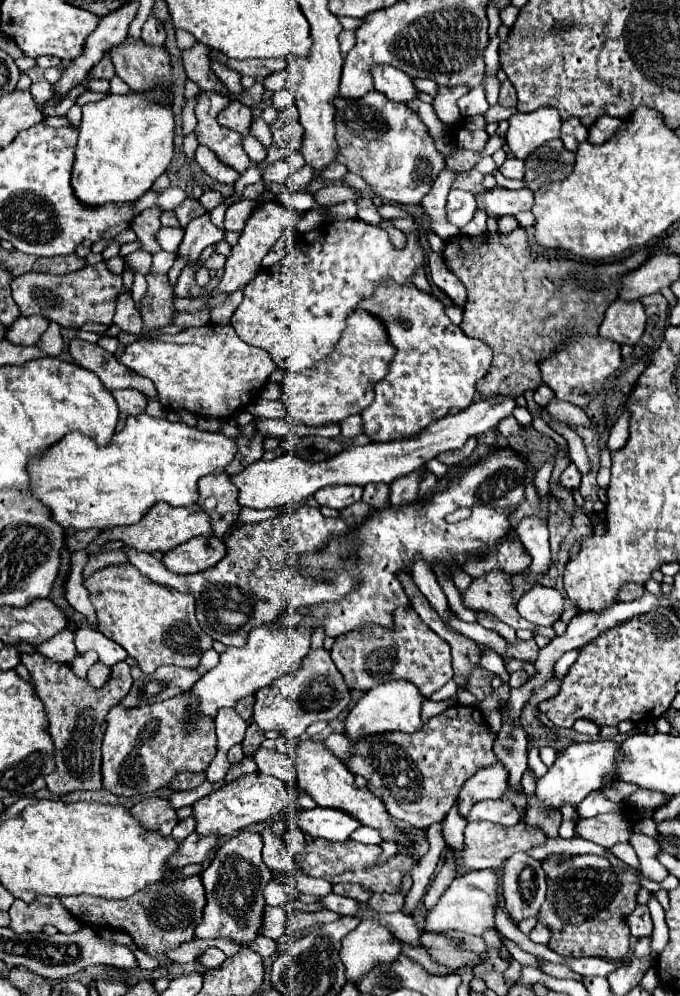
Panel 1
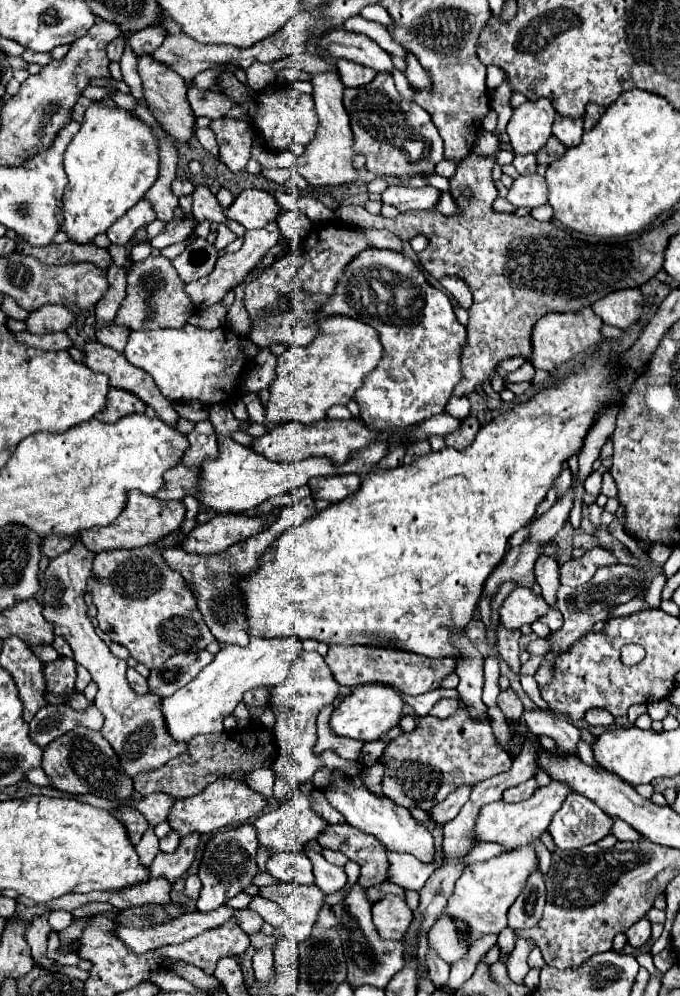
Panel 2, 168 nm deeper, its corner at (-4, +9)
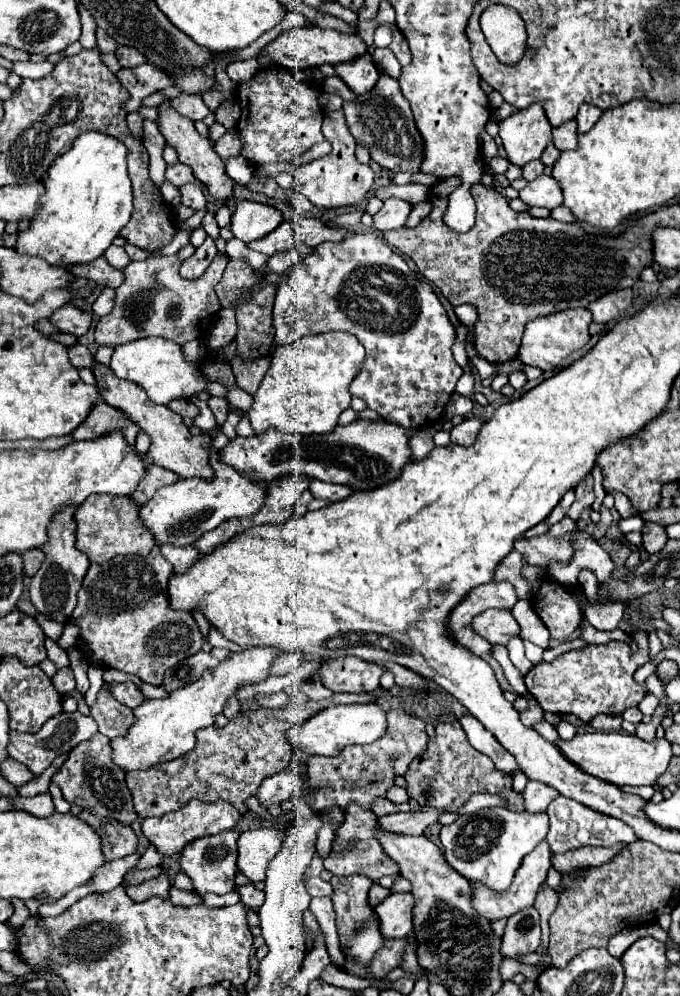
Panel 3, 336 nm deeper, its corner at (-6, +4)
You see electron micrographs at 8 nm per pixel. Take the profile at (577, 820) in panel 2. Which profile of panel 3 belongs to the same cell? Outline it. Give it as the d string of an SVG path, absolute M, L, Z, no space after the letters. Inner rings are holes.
M557 796L549 808L547 808L549 820L551 820L551 828L547 832L547 842L551 852L571 852L571 848L583 848L583 846L613 846L613 844L631 844L637 840L637 836L633 834L633 830L623 824L617 818L611 818L607 814L595 812L587 806L583 806L577 800L565 798L565 796Z

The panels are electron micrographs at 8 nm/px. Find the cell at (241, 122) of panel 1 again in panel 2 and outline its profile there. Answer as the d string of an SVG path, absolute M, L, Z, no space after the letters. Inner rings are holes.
M189 87L187 101L191 103L191 109L197 117L203 115L209 119L219 119L233 107L233 101L227 95L197 89L197 87Z

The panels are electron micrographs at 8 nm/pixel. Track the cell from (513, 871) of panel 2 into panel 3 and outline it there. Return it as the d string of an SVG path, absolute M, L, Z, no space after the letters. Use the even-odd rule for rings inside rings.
M543 840L531 854L527 854L523 858L523 862L521 862L521 866L515 874L513 884L505 892L493 892L491 888L485 888L483 884L477 884L475 880L469 880L469 884L473 888L473 908L477 910L477 914L481 918L485 918L489 922L495 922L495 920L501 920L501 918L511 918L515 912L521 912L535 902L539 886L545 882L549 868L551 868L551 850L549 850L549 844Z

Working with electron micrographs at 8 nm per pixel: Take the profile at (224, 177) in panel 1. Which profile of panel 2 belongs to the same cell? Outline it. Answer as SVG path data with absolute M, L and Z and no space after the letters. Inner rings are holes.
M207 127L207 129L197 129L195 135L197 135L197 141L201 143L203 149L207 149L207 151L209 151L211 155L215 155L215 157L219 155L219 153L217 153L217 147L215 147L215 133L213 133L209 127Z

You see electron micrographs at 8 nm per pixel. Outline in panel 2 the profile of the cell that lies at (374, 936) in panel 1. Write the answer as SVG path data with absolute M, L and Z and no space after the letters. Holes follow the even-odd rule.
M387 895L371 907L373 923L383 939L401 941L411 923L411 909L399 895Z

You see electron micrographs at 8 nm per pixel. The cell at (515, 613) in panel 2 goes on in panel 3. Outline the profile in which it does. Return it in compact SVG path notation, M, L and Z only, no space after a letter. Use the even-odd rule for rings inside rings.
M485 610L473 620L473 628L479 636L483 636L489 644L507 644L511 638L521 634L521 626L511 614L511 610Z

